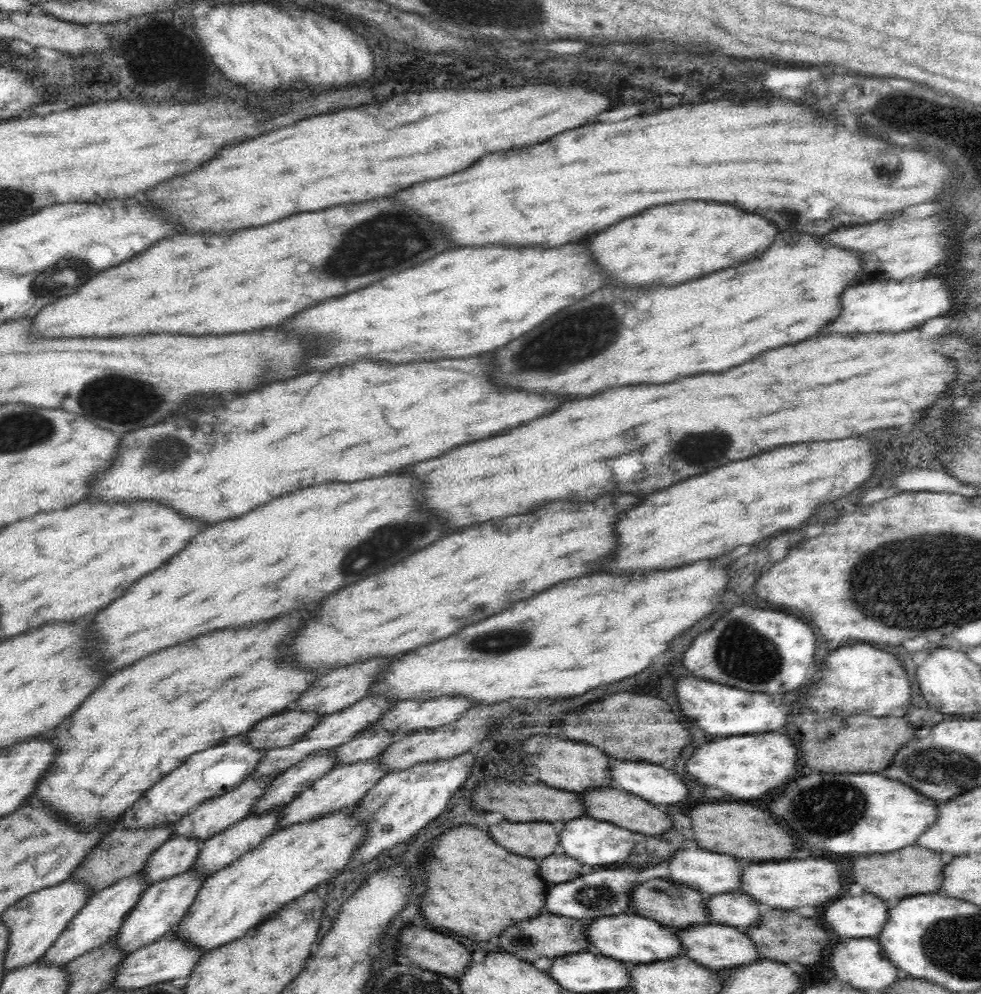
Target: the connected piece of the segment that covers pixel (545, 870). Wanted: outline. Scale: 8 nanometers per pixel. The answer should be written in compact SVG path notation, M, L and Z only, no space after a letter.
M559 850L536 861L538 874L547 887L568 882L568 880L579 877L582 872L583 864Z

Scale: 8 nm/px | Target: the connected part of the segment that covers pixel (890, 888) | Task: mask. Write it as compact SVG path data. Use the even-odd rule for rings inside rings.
M905 846L890 854L874 854L868 858L860 858L852 862L850 880L860 884L864 892L878 896L882 902L900 900L906 896L938 892L942 882L942 862L938 854L918 848L918 846Z

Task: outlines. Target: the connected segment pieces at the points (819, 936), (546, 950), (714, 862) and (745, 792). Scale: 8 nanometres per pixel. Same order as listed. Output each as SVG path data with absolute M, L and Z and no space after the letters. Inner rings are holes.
M760 906L759 919L749 927L742 929L742 932L754 944L755 951L760 958L770 959L778 963L797 962L798 964L812 964L828 952L826 948L826 932L824 928L812 920L812 918L802 918L792 910L766 910L762 912Z
M544 912L544 914L538 914L532 920L520 920L520 922L516 922L516 926L510 926L508 930L504 930L500 934L500 946L528 963L532 963L538 958L553 959L582 951L598 953L581 935L583 926L583 920L554 916L553 914L548 916L548 913ZM514 938L516 938L516 944L514 944Z
M676 849L669 856L669 859L664 860L661 864L669 869L669 877L665 878L669 878L672 882L683 884L705 896L738 890L738 874L743 869L730 856L720 856L720 854L706 852L706 850Z
M776 732L718 738L698 746L688 756L684 772L688 778L694 778L700 786L714 786L738 800L750 800L762 796L764 792L776 786L782 786L794 776L796 748L786 736L780 736Z

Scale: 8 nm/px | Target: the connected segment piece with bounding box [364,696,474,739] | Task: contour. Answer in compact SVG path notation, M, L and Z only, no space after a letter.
M440 696L436 700L402 700L402 702L394 703L390 708L382 711L377 716L377 719L368 723L364 729L377 730L377 732L383 730L383 732L387 732L388 736L394 736L399 739L418 733L423 729L432 730L446 726L446 724L452 724L473 706L474 704L471 700L458 698L457 696Z

